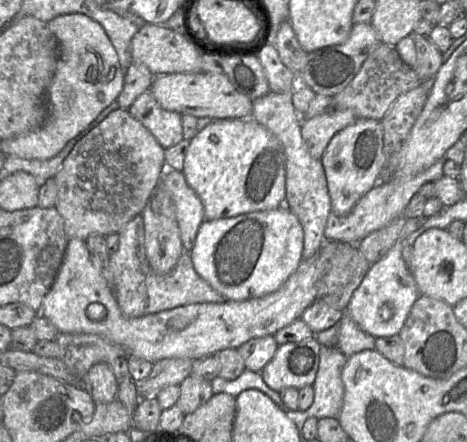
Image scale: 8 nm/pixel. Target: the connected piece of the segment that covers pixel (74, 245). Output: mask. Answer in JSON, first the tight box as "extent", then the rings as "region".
{"extent":[40,239,338,364],"region":[[[69,239],[62,264],[55,280],[45,295],[40,314],[47,318],[60,333],[95,334],[121,346],[128,355],[148,360],[153,364],[165,358],[188,358],[191,360],[215,355],[219,351],[237,349],[245,342],[268,335],[274,335],[281,328],[297,319],[317,300],[317,287],[321,276],[329,266],[338,242],[326,240],[311,258],[302,260],[298,269],[275,292],[260,298],[243,301],[225,300],[220,303],[197,303],[164,310],[141,317],[127,317],[119,308],[114,291],[93,265],[84,240]]]}

